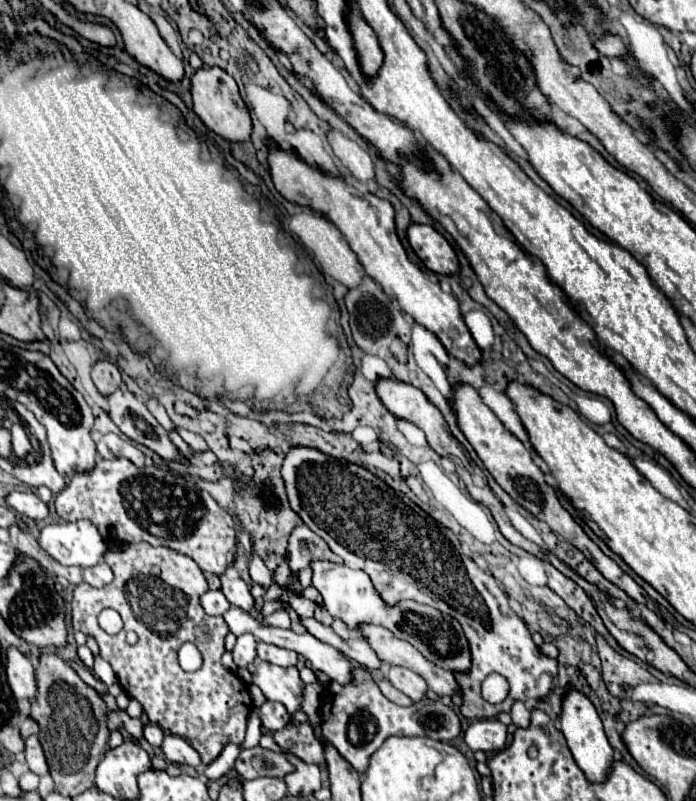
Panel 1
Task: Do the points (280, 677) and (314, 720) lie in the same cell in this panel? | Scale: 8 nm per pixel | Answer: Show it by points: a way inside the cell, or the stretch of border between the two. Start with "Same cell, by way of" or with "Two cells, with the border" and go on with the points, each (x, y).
Two cells, with the border (300, 709), (300, 705), (302, 702), (301, 692), (304, 684)

